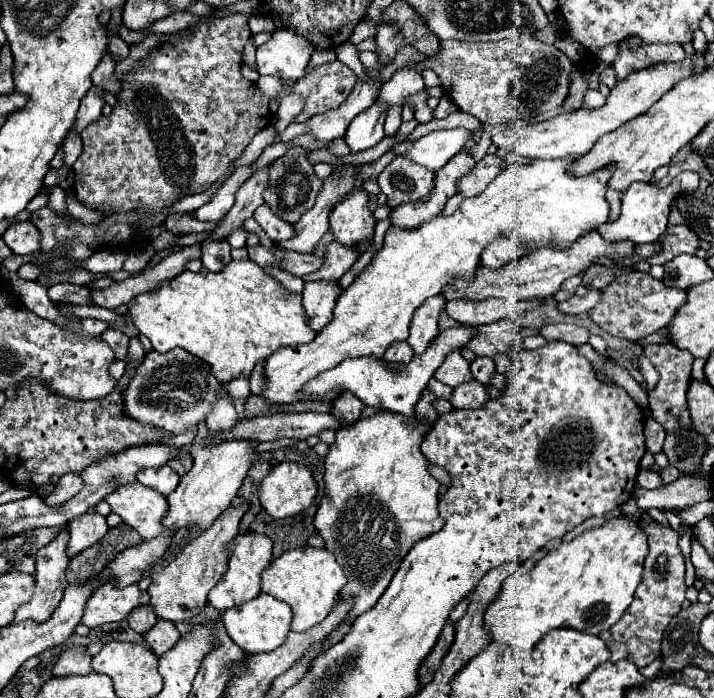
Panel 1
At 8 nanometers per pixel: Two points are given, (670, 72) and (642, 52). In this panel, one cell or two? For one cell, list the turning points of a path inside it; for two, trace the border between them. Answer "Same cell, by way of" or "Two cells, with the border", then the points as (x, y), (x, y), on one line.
Two cells, with the border (618, 80), (623, 80), (633, 71), (646, 69), (649, 65), (683, 60), (686, 54)

